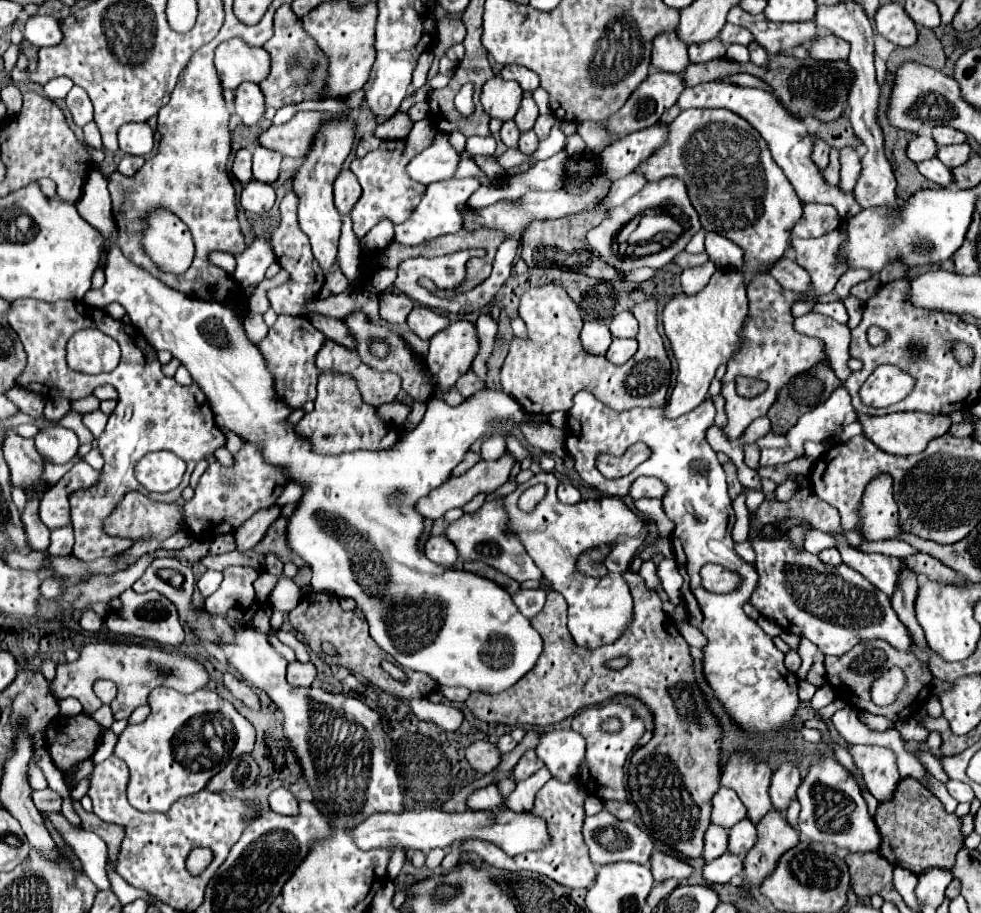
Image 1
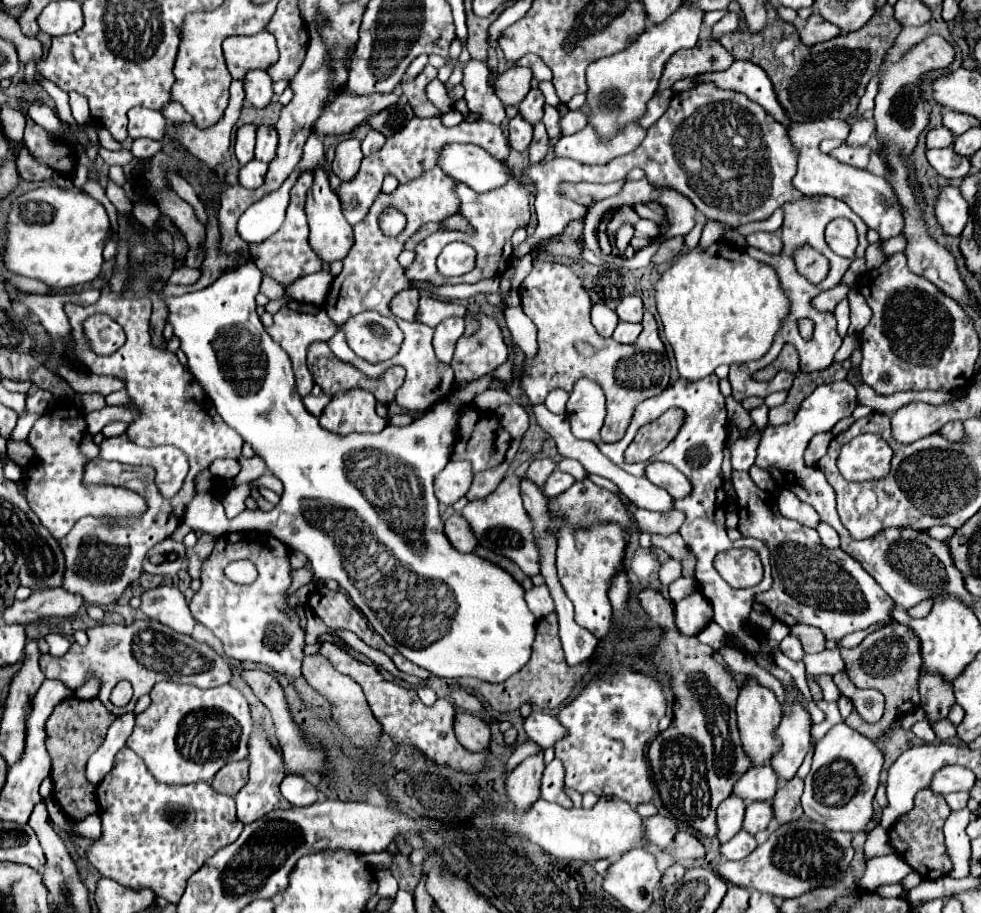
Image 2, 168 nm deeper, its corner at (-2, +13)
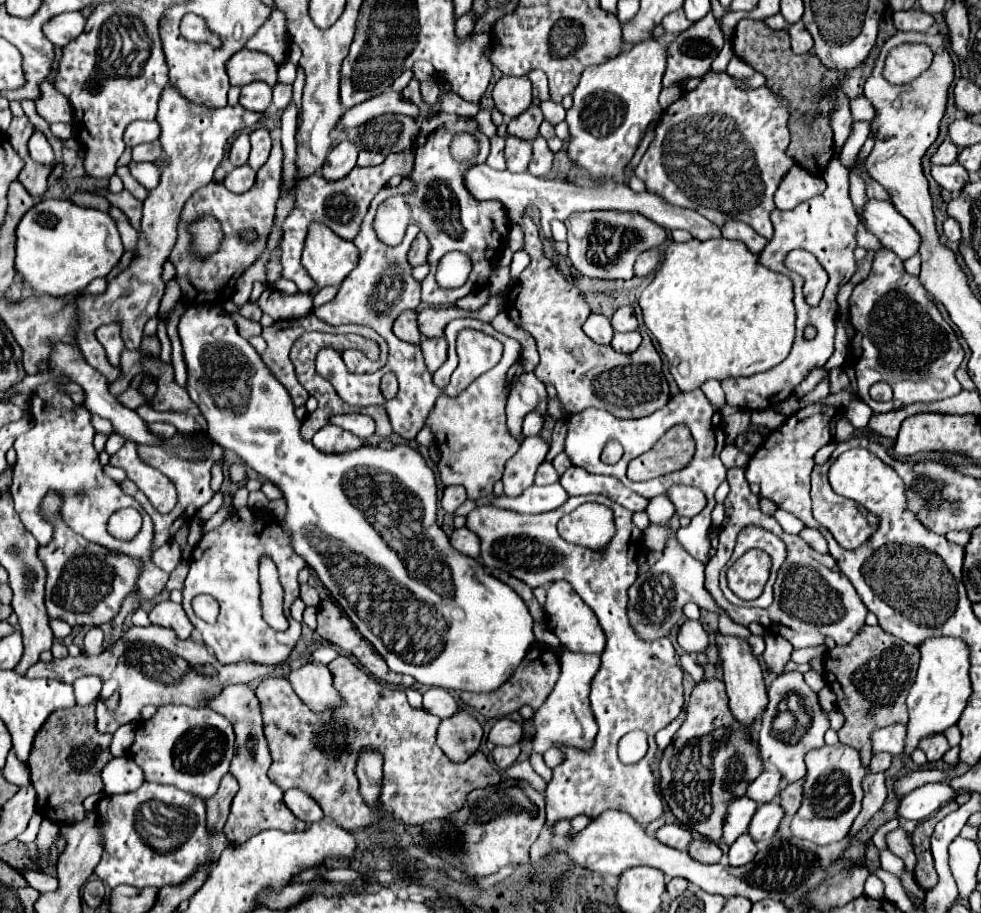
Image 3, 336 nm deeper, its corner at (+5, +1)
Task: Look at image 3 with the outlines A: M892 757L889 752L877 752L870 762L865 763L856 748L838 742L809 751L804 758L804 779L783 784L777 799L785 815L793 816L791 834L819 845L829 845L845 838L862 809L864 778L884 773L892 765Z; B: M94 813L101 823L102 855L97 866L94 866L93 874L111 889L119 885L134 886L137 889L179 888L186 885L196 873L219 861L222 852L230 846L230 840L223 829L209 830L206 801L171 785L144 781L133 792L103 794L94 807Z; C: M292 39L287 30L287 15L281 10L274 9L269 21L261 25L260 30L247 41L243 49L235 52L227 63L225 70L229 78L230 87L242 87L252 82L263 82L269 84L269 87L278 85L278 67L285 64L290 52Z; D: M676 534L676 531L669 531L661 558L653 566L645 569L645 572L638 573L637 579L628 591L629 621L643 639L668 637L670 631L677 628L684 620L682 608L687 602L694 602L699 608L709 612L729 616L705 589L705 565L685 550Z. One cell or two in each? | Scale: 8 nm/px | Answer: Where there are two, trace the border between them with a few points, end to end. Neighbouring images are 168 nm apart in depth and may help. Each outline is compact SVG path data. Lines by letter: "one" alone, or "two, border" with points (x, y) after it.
A: two, border (804, 779), (801, 783), (802, 800), (793, 816)
B: one
C: two, border (244, 47), (266, 53), (278, 66)
D: one

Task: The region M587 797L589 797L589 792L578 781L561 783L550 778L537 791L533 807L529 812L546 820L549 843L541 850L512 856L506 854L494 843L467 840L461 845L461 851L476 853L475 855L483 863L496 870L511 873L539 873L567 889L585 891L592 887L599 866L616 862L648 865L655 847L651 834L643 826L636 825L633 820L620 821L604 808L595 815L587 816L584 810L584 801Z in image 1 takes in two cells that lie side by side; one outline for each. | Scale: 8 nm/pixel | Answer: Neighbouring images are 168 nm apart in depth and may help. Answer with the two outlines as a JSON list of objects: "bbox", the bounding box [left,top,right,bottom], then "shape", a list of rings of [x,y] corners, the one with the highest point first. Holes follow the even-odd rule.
[{"bbox":[461,778,597,890],"shape":[[[550,778],[535,796],[533,807],[529,813],[541,816],[546,820],[549,832],[549,843],[541,850],[529,851],[526,854],[516,856],[508,855],[495,846],[494,843],[483,840],[467,840],[461,845],[462,852],[476,853],[481,861],[496,870],[504,870],[511,873],[531,872],[545,875],[555,883],[573,890],[585,890],[592,887],[597,874],[597,866],[592,863],[588,846],[584,844],[582,827],[584,818],[587,817],[584,810],[584,801],[589,797],[589,792],[579,782],[561,783]]]},{"bbox":[581,808,654,867],"shape":[[[604,808],[595,815],[585,817],[581,831],[584,844],[588,846],[590,860],[597,867],[616,862],[648,865],[654,852],[654,840],[643,826],[636,825],[633,820],[620,821]]]}]

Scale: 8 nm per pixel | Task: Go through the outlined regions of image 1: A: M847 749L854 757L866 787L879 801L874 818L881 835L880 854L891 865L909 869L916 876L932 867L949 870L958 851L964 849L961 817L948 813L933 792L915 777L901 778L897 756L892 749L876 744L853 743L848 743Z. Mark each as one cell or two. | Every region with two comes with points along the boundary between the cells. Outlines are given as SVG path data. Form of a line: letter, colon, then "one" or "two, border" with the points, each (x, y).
A: two, border (900, 777), (891, 796), (879, 802)

